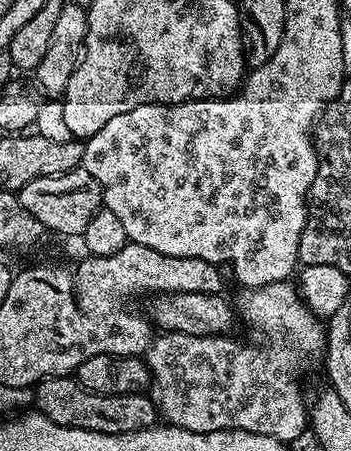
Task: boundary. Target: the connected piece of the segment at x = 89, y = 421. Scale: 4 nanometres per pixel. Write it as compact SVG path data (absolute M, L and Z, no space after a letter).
M61 375L44 379L36 387L36 407L44 417L56 421L56 425L68 425L72 429L88 429L96 433L123 435L143 431L159 422L160 412L153 398L146 393L127 395L101 395L79 385L77 378Z

